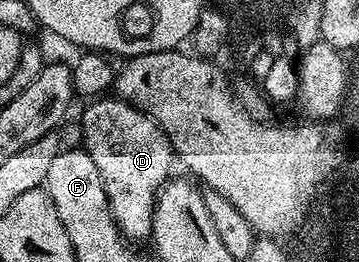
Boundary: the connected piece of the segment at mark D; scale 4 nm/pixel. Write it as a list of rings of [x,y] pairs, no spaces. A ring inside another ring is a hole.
[[[99,97],[91,103],[83,111],[83,140],[81,140],[81,146],[83,150],[89,153],[89,157],[93,157],[93,165],[97,165],[97,173],[101,173],[101,181],[103,182],[103,188],[105,189],[105,197],[109,201],[109,209],[111,210],[111,216],[113,221],[119,227],[120,233],[122,233],[124,240],[136,241],[135,239],[144,239],[144,241],[150,240],[151,226],[153,225],[153,209],[155,208],[155,199],[159,195],[159,190],[163,188],[163,184],[168,182],[172,178],[173,172],[171,172],[171,159],[173,163],[173,152],[171,150],[171,142],[167,140],[167,135],[160,127],[158,127],[148,115],[139,111],[132,103],[127,103],[124,99],[118,97]]]

